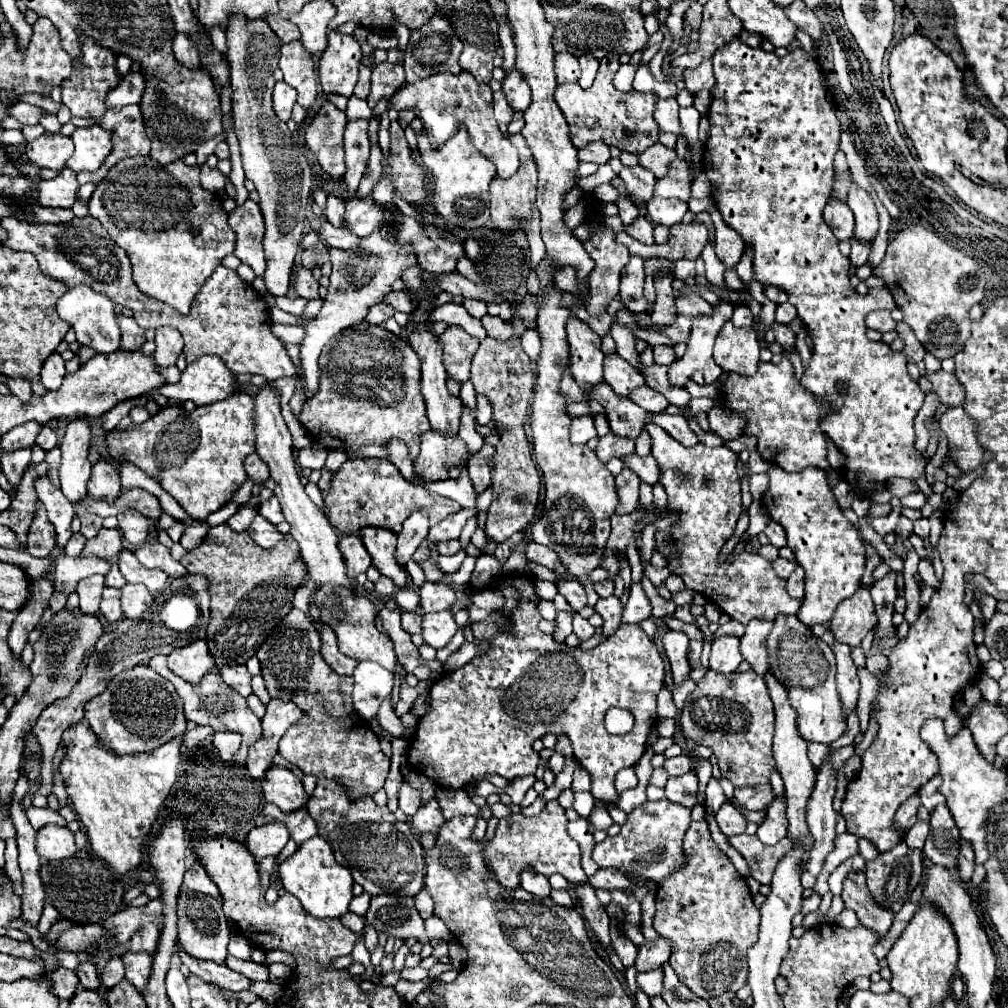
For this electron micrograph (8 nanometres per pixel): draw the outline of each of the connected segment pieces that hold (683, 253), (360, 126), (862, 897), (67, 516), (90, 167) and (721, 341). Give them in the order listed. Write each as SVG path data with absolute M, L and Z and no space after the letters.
M675 223L669 227L669 241L665 245L651 245L645 247L643 243L635 241L631 235L621 231L617 241L623 243L631 255L639 255L641 259L649 257L667 257L667 259L691 259L695 261L705 243L707 243L707 227L703 223Z
M367 119L349 121L345 127L345 155L347 155L347 173L345 173L347 197L343 199L345 203L355 197L357 187L361 183L361 175L363 175L367 161L369 161L369 147L371 145L369 145L367 127L369 127Z
M851 871L847 875L841 897L845 901L845 907L855 911L855 915L859 917L863 927L875 931L881 937L887 935L887 931L893 925L893 913L875 905L875 901L871 899L871 893L867 891L863 871Z
M47 475L37 477L35 479L35 491L39 501L45 505L49 521L55 525L57 529L57 543L67 543L67 539L73 535L71 533L71 519L73 519L73 507L67 501L67 497L61 493L61 489L57 489Z
M99 125L87 127L87 129L77 129L71 135L71 139L75 143L75 153L67 161L67 167L73 169L75 173L97 171L113 149L111 137L113 137L111 131L107 131Z
M731 321L723 325L713 347L715 363L729 373L753 375L759 363L759 341L751 327L739 329Z

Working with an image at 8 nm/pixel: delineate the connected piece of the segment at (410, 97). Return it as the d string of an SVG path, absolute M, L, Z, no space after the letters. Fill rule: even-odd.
M465 71L461 75L443 73L443 75L431 75L431 79L419 79L415 83L407 83L389 99L389 105L395 107L397 111L415 109L417 117L421 117L421 121L427 129L427 137L431 139L433 145L439 145L439 143L447 141L449 137L453 137L455 131L459 129L459 125L463 123L469 131L471 143L495 163L497 175L501 179L515 175L515 171L519 169L519 153L517 153L515 145L499 131L497 121L493 117L491 87L485 83L477 83L475 77L467 75Z

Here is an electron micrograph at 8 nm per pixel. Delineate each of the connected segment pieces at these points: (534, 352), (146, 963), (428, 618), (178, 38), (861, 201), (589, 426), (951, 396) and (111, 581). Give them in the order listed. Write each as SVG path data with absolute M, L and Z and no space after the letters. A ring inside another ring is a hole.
M529 329L529 331L523 333L521 343L523 343L523 349L529 355L529 359L533 363L537 363L539 361L539 351L541 351L541 339L539 339L539 335L533 329Z
M130 950L121 955L125 965L125 979L133 983L137 989L143 989L147 983L147 975L151 971L151 955L146 952L133 953Z
M449 611L425 613L421 627L423 627L423 633L421 633L423 641L433 649L443 649L457 631L455 619Z
M177 33L173 39L173 53L185 67L201 67L199 49L197 49L195 41L191 39L191 35Z
M851 185L847 193L847 205L855 215L855 237L871 243L879 229L877 209L869 193L857 185Z
M591 415L575 417L571 421L571 443L587 443L593 437L597 437L597 431L595 431Z
M931 373L929 381L933 383L933 391L939 395L941 403L945 405L963 405L965 399L965 391L961 387L961 383L957 381L957 377L953 373Z
M113 565L111 567L111 571L105 575L105 585L107 587L123 587L127 581L123 579L123 575L121 575L121 571L119 571L119 567L117 565Z

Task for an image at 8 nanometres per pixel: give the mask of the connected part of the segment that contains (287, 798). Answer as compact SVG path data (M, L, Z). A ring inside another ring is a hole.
M271 765L261 781L263 795L269 803L275 803L283 811L297 811L307 803L303 783L283 765Z

